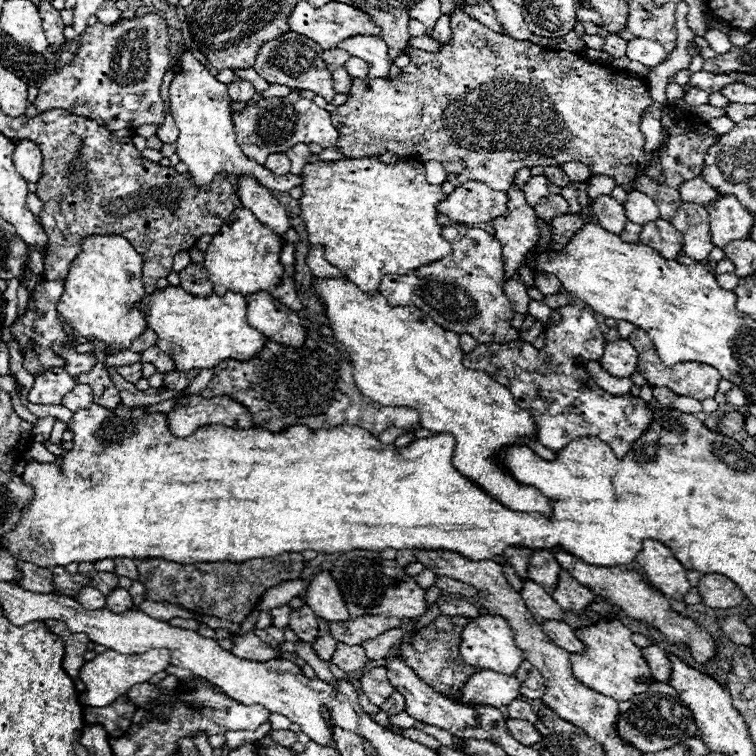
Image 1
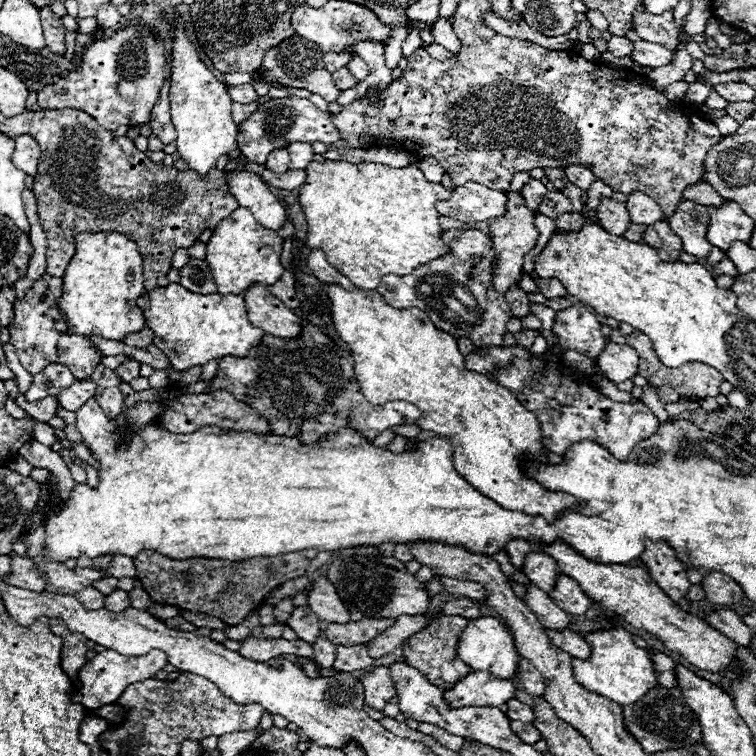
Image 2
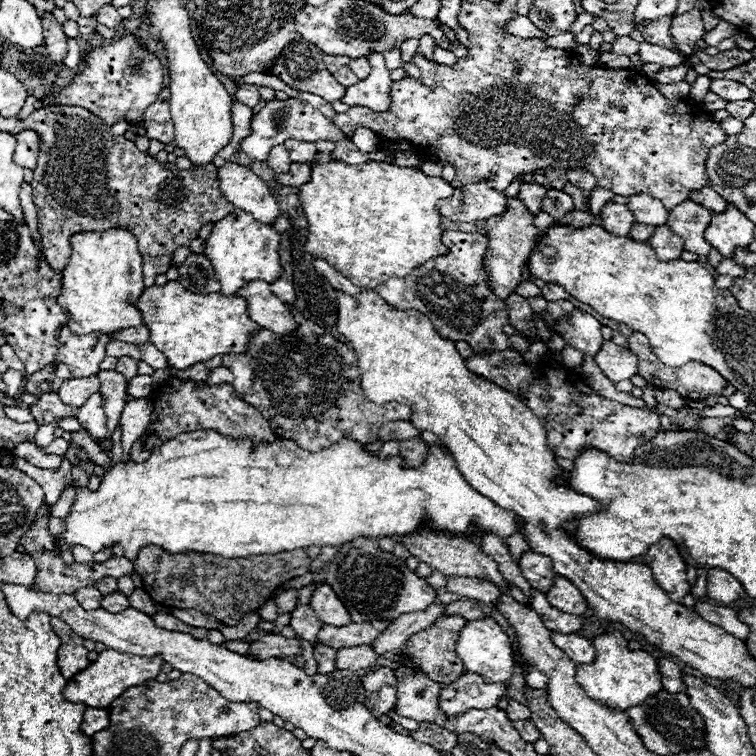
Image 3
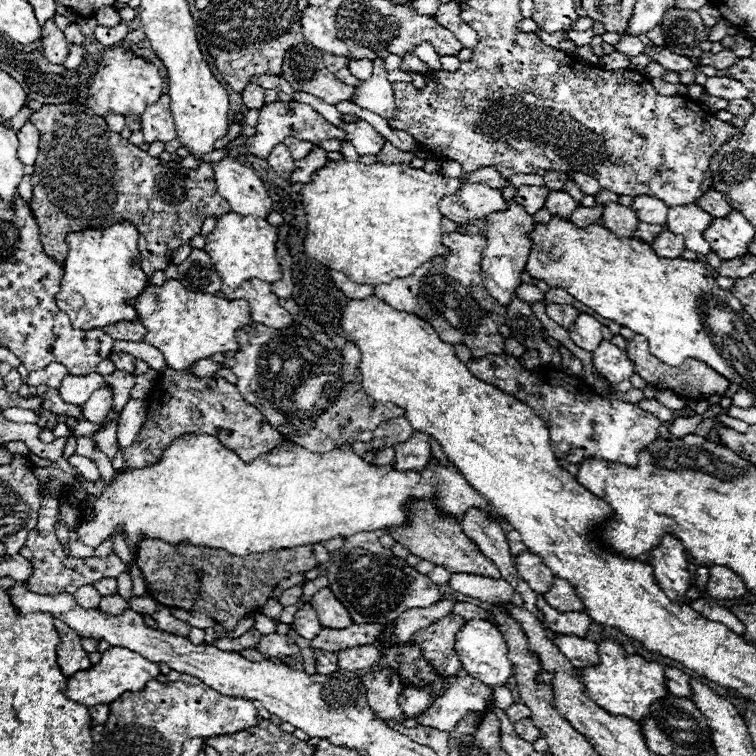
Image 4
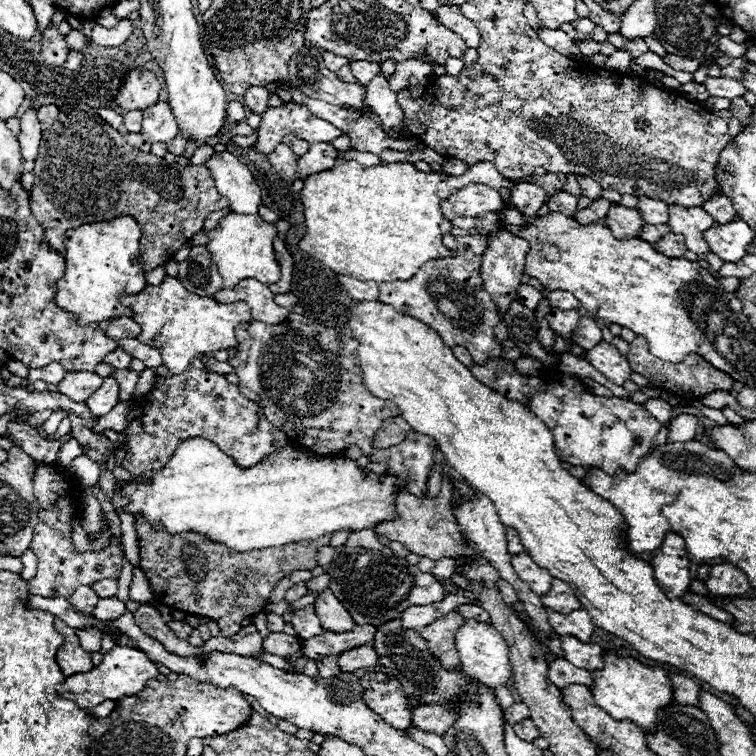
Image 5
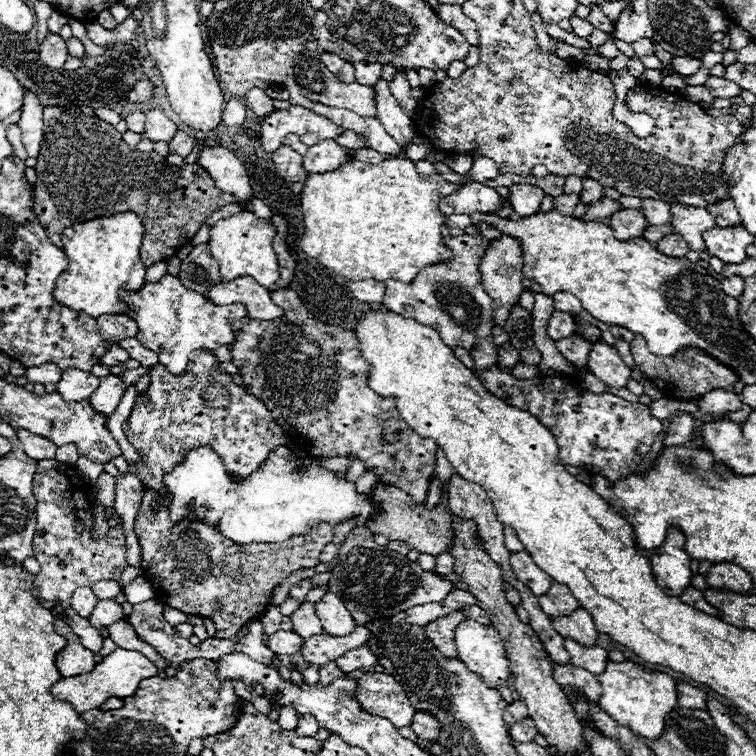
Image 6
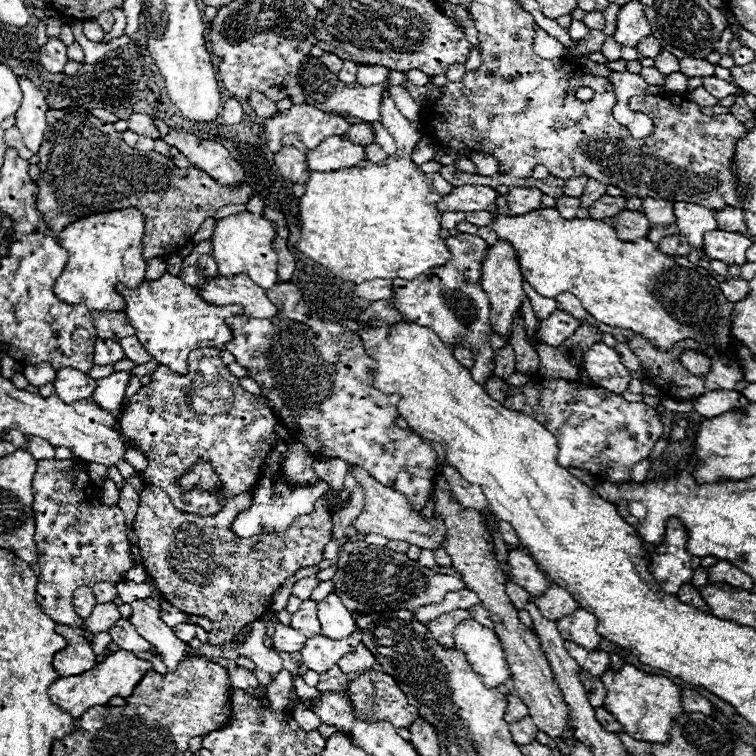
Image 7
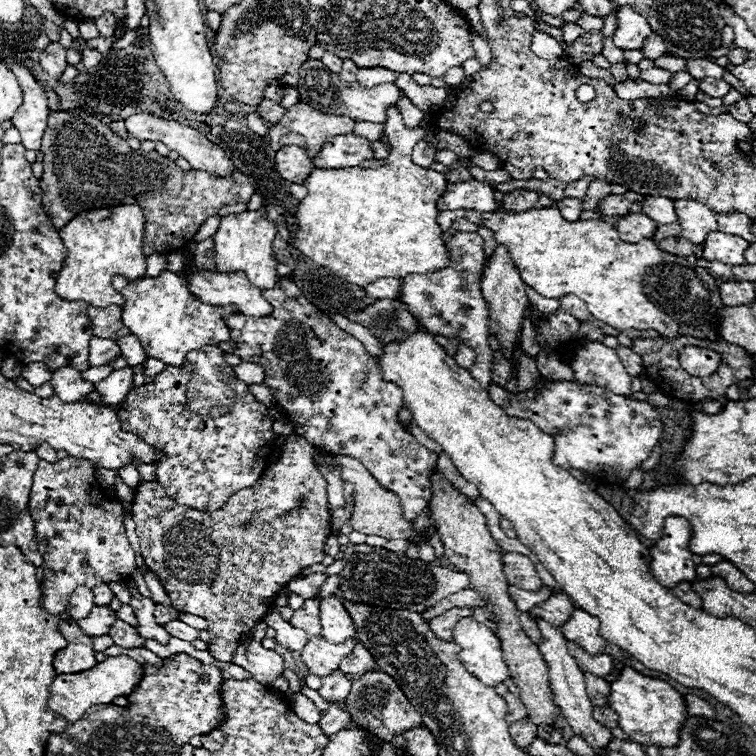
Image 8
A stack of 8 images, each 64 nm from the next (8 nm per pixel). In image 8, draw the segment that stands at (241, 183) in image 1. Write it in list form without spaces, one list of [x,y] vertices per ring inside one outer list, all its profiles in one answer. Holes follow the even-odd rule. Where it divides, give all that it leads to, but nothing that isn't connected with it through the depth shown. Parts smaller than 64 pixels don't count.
[[[132,114],[124,122],[126,122],[126,130],[128,130],[128,134],[132,138],[164,142],[170,150],[176,150],[182,158],[186,158],[194,170],[206,170],[206,172],[210,172],[214,176],[224,178],[224,176],[230,176],[234,172],[234,168],[236,168],[222,148],[218,148],[216,144],[206,140],[198,130],[194,130],[190,126],[182,126],[182,124],[172,122],[172,120],[162,120],[162,118],[156,118],[152,114]]]

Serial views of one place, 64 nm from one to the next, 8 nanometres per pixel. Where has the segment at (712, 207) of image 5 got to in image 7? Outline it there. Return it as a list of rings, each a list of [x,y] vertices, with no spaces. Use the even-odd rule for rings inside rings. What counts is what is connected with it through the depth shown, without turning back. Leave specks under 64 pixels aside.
[[[726,206],[726,208],[720,208],[720,210],[714,210],[714,216],[716,216],[716,222],[718,222],[718,230],[748,234],[740,208]]]

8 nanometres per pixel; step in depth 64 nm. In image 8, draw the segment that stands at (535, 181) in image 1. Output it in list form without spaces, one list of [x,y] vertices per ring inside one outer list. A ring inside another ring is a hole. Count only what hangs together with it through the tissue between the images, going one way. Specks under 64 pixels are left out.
[[[514,188],[512,192],[504,194],[502,206],[504,206],[506,212],[512,212],[512,214],[526,212],[526,210],[538,206],[538,196],[540,194],[536,190],[520,190],[520,188]]]

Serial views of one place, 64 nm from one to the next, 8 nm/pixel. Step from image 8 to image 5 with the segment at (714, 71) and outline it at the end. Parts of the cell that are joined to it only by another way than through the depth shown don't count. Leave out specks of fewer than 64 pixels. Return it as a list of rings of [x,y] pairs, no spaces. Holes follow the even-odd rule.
[[[664,54],[662,60],[664,60],[670,68],[674,68],[674,70],[682,70],[682,72],[694,72],[694,70],[700,66],[698,60],[682,56],[674,56],[674,54]]]

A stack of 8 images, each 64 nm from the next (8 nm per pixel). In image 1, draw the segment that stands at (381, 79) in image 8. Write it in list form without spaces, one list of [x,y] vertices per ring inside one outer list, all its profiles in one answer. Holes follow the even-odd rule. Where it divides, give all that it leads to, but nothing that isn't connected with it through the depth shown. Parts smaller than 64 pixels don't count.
[[[350,58],[344,64],[344,68],[346,68],[346,72],[350,72],[350,76],[356,76],[356,78],[366,78],[368,76],[368,64],[362,58]]]

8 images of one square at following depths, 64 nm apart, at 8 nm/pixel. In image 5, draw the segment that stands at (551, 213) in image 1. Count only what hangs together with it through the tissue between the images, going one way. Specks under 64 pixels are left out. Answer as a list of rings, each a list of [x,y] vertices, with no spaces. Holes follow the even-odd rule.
[[[558,192],[558,194],[554,194],[554,196],[548,198],[546,206],[548,206],[552,212],[560,212],[560,214],[564,214],[564,216],[574,216],[574,212],[576,212],[576,202],[578,202],[576,196],[572,196],[572,194],[568,194],[568,192]]]

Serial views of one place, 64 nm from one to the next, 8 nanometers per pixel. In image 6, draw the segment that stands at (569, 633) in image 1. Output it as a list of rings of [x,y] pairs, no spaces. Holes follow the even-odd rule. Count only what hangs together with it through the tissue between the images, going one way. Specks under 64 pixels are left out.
[[[565,638],[564,648],[570,652],[570,662],[574,666],[580,666],[592,674],[600,674],[606,668],[608,662],[608,652],[598,646],[586,647],[576,641]]]

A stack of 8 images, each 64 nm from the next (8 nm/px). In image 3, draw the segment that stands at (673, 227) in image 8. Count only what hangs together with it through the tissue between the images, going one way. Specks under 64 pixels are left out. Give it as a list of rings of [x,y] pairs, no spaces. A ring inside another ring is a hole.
[[[634,224],[634,228],[630,230],[630,238],[636,240],[636,242],[646,242],[650,238],[650,234],[654,232],[652,226],[646,226],[646,224]]]

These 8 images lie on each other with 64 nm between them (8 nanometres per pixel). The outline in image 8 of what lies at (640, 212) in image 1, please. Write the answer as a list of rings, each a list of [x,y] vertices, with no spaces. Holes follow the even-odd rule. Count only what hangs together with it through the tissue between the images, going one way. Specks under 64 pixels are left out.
[[[646,196],[646,200],[642,200],[642,214],[652,218],[656,224],[676,222],[674,202],[670,198],[662,198],[662,196],[658,196],[658,198]]]

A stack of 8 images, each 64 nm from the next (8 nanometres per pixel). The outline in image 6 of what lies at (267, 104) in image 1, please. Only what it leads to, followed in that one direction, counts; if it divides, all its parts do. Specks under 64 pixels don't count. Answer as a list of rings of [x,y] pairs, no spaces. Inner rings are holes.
[[[290,106],[286,110],[274,110],[260,122],[260,144],[266,152],[280,148],[280,142],[286,134],[298,134],[300,140],[308,146],[314,146],[328,138],[338,138],[344,130],[332,120],[314,114],[304,106]]]

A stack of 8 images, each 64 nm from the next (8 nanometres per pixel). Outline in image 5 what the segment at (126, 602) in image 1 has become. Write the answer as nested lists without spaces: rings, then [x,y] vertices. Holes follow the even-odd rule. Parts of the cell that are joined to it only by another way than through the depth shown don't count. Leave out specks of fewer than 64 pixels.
[[[100,598],[98,606],[94,608],[96,620],[116,620],[126,612],[126,604],[122,600],[114,598]]]

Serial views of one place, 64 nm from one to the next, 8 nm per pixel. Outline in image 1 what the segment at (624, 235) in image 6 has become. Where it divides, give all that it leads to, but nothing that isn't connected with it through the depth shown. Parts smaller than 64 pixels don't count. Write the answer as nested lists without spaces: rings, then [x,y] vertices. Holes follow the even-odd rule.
[[[598,196],[594,204],[590,206],[594,218],[602,228],[606,228],[612,234],[620,234],[626,226],[626,212],[624,206],[618,204],[612,196]]]

